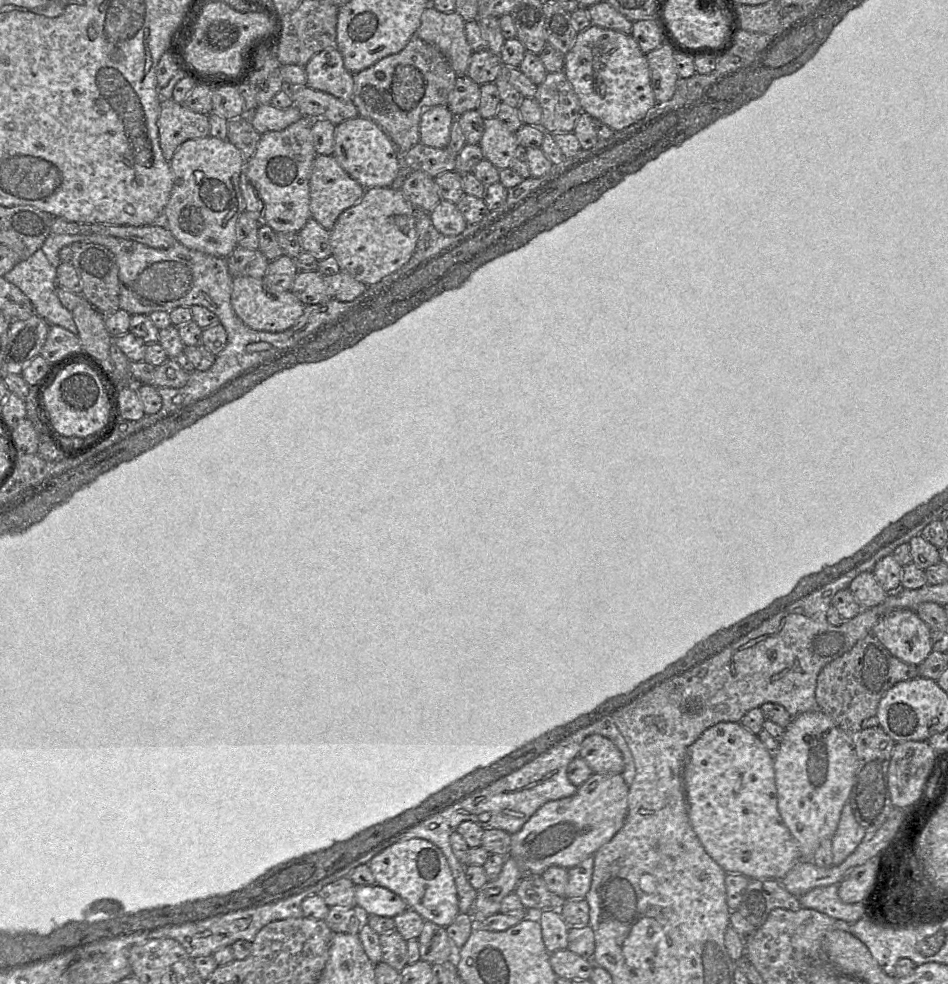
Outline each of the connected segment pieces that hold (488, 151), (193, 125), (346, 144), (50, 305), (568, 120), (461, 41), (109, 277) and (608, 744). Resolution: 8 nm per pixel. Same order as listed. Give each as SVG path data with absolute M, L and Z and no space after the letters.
M497 117L484 119L484 132L478 144L484 158L498 170L511 167L520 149L516 132L508 129Z
M173 99L161 100L157 125L160 148L168 162L186 140L210 135L208 115L191 111Z
M357 116L335 126L333 156L342 169L365 189L390 187L402 169L402 155L373 121Z
M38 249L29 258L19 261L3 277L27 296L35 309L35 314L42 317L50 325L63 327L77 335L78 329L72 313L61 304L57 295L56 266L50 263L42 250Z
M564 71L548 72L537 86L535 99L541 108L541 128L549 133L573 132L583 109Z
M431 4L421 16L417 35L437 47L448 59L457 76L466 75L473 53L466 39L466 21L453 12L440 12Z
M92 242L70 245L71 263L82 283L81 295L104 316L119 309L118 265L113 252Z
M599 734L583 740L579 756L595 774L621 774L624 769L621 751L611 740Z

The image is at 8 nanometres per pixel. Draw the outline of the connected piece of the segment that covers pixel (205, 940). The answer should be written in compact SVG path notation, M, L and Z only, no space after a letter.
M384 847L376 848L375 851L373 850L366 856L353 862L352 864L344 868L342 871L323 879L314 887L308 889L307 891L295 897L278 902L276 904L266 905L263 907L245 911L238 911L214 917L205 921L184 925L181 927L165 928L167 929L167 933L165 933L165 938L172 939L179 943L179 945L185 950L187 955L192 959L211 956L219 949L224 947L231 947L233 944L240 940L253 942L259 931L267 924L273 921L284 920L287 918L303 917L301 904L305 899L308 899L313 896L318 896L320 891L327 885L330 885L342 878L349 878L352 871L354 871L357 867L362 865L369 866L371 860L379 854L381 854L383 851L385 851Z

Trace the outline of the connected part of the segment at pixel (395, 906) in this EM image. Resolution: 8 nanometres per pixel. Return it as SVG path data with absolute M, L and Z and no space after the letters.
M377 885L355 886L356 906L367 915L394 918L408 909L403 899Z

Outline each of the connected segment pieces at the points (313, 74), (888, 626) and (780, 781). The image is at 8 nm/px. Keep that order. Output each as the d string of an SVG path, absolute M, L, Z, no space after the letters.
M337 47L315 54L305 66L306 85L341 100L352 100L354 74L345 66Z
M898 609L885 615L872 629L872 635L896 658L920 665L932 650L931 630L911 609Z
M821 710L799 714L785 728L779 751L774 758L777 806L784 824L799 847L802 860L812 860L821 841L835 834L856 770L857 755L853 741Z

